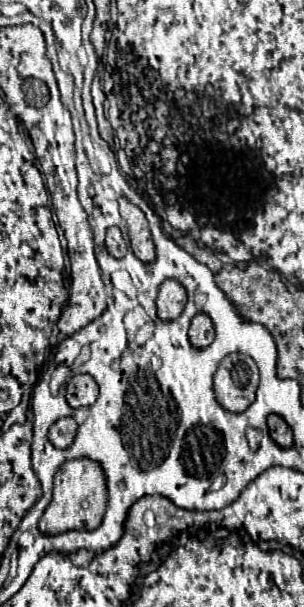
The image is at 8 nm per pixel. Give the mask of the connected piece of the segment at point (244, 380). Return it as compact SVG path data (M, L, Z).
M240 352L228 354L214 374L214 392L220 406L230 412L244 412L254 402L258 388L256 362Z

